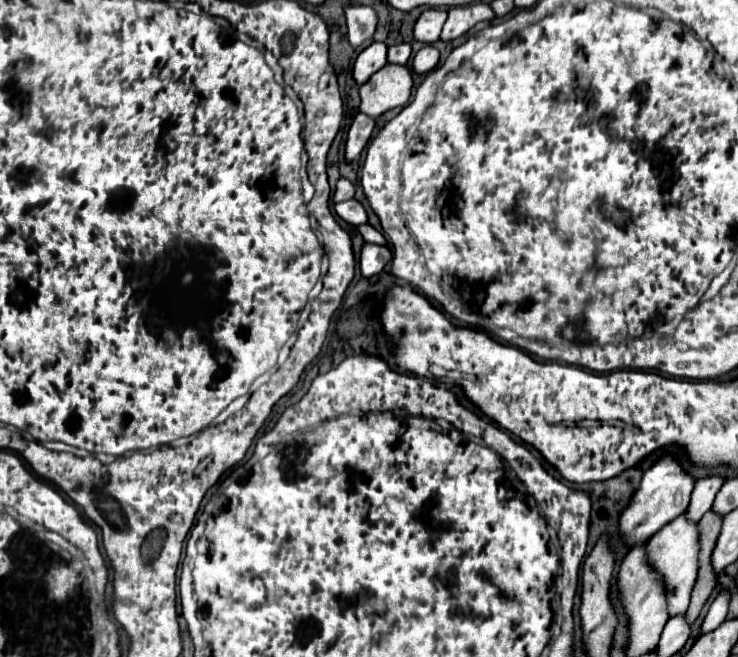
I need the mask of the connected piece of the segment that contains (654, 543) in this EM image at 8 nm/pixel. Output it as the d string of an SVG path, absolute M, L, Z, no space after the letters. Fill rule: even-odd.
M682 516L666 524L658 534L654 534L646 544L646 556L650 558L652 568L656 574L660 574L660 580L664 582L664 596L668 598L668 616L674 618L676 614L684 614L688 608L688 598L692 592L692 586L696 582L698 572L698 524L688 522Z

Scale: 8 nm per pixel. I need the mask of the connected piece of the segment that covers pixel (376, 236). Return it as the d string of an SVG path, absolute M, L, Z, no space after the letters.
M362 224L362 226L358 226L356 230L362 234L364 242L372 242L372 244L386 244L384 236L382 236L378 230L374 230L370 224Z

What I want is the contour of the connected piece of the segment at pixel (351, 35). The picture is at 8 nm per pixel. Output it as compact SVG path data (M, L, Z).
M354 6L346 8L346 26L348 26L348 42L350 46L360 46L368 40L376 30L376 12L370 6Z

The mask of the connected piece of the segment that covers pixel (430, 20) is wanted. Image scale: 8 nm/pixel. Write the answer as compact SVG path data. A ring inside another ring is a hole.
M430 8L420 14L420 18L414 24L414 40L422 44L432 44L440 38L442 26L446 22L446 10L440 8Z

